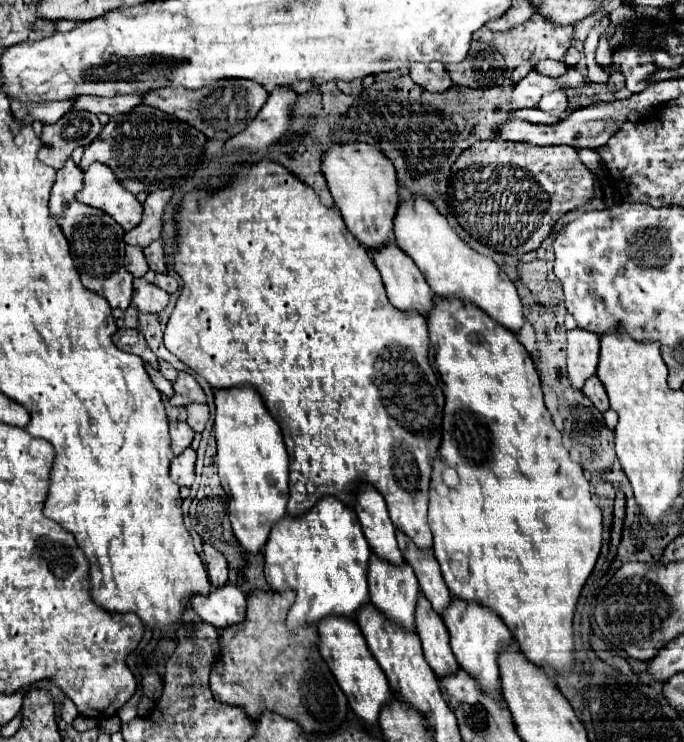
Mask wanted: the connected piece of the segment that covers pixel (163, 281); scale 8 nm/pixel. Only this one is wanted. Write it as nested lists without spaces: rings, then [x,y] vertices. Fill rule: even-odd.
[[[156,273],[156,281],[154,281],[160,289],[168,291],[168,293],[174,293],[178,289],[178,283],[176,279],[170,275],[170,273]]]

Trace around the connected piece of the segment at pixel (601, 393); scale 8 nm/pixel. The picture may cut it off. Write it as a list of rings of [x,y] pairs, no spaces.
[[[592,375],[590,379],[586,379],[586,383],[584,383],[584,387],[582,387],[582,393],[594,403],[594,407],[598,409],[598,411],[606,411],[608,409],[608,395],[606,395],[606,389],[604,389],[604,385],[602,385],[602,381],[596,377],[596,375]]]

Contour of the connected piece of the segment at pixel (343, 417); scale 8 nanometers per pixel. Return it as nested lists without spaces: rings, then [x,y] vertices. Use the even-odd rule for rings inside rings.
[[[262,159],[252,167],[240,167],[236,171],[236,179],[216,193],[208,193],[206,189],[198,193],[188,193],[182,199],[182,207],[176,215],[178,221],[178,247],[174,255],[174,271],[182,277],[184,285],[176,307],[168,319],[164,331],[164,345],[170,353],[174,353],[180,361],[184,361],[192,371],[202,375],[214,389],[228,389],[238,385],[252,385],[260,397],[272,419],[280,425],[284,443],[290,457],[290,501],[286,507],[288,517],[300,517],[308,513],[322,497],[336,497],[342,503],[350,505],[356,491],[362,485],[372,485],[386,501],[390,519],[396,529],[406,533],[418,549],[432,549],[432,533],[426,523],[428,515],[428,487],[432,475],[432,461],[438,457],[438,449],[442,443],[442,413],[444,413],[444,395],[438,383],[436,373],[428,361],[428,325],[424,317],[404,317],[398,309],[394,309],[382,285],[382,277],[372,261],[372,255],[364,245],[360,245],[352,233],[348,233],[340,213],[320,203],[316,193],[308,189],[302,181],[292,177],[282,165]]]

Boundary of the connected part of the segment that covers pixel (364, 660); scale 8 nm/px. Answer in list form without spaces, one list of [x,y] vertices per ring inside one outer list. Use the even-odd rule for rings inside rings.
[[[332,617],[332,621],[320,621],[320,653],[336,677],[340,689],[344,691],[352,711],[368,725],[378,723],[378,715],[382,707],[390,705],[392,691],[388,689],[388,681],[384,673],[380,673],[380,665],[372,661],[372,653],[368,653],[368,645],[364,645],[364,637],[360,637],[360,629],[356,621],[340,621],[340,617]]]

